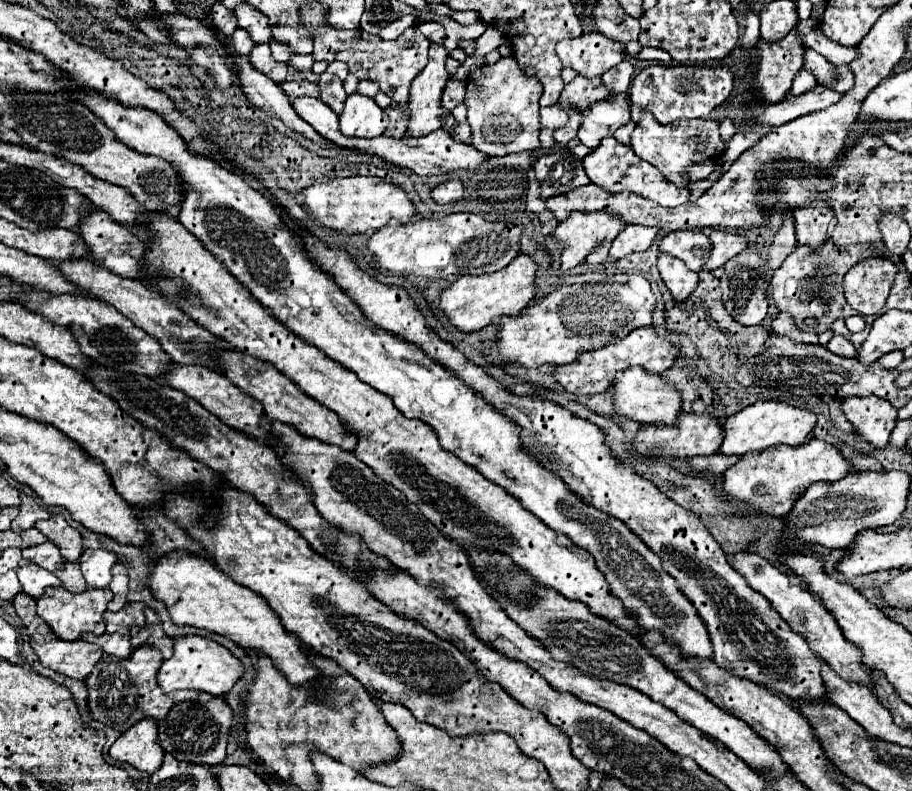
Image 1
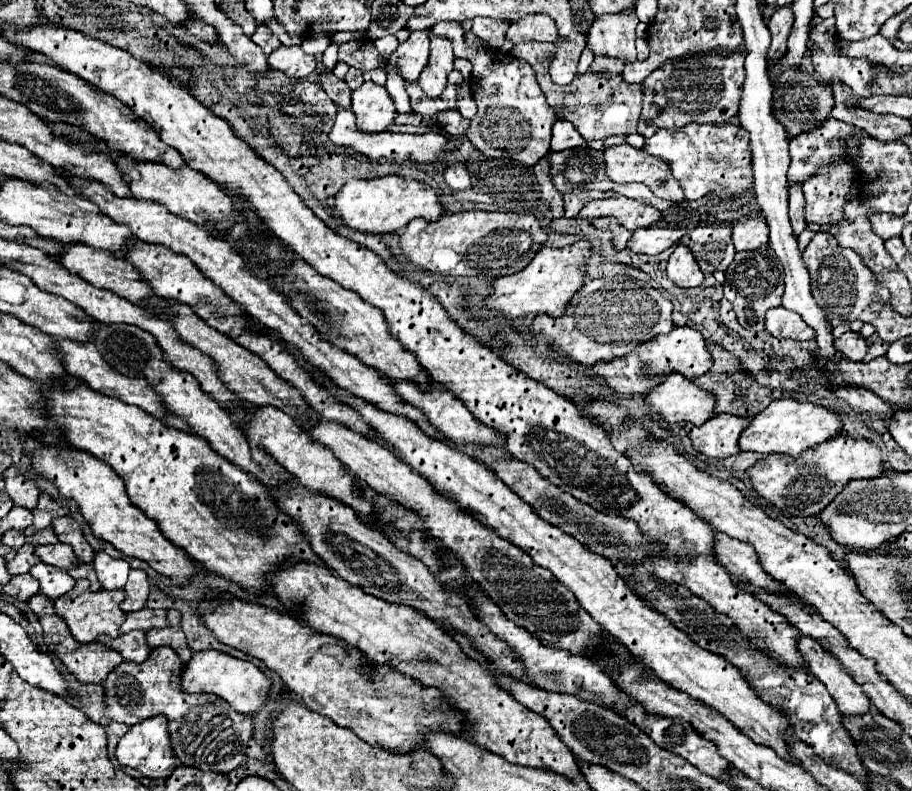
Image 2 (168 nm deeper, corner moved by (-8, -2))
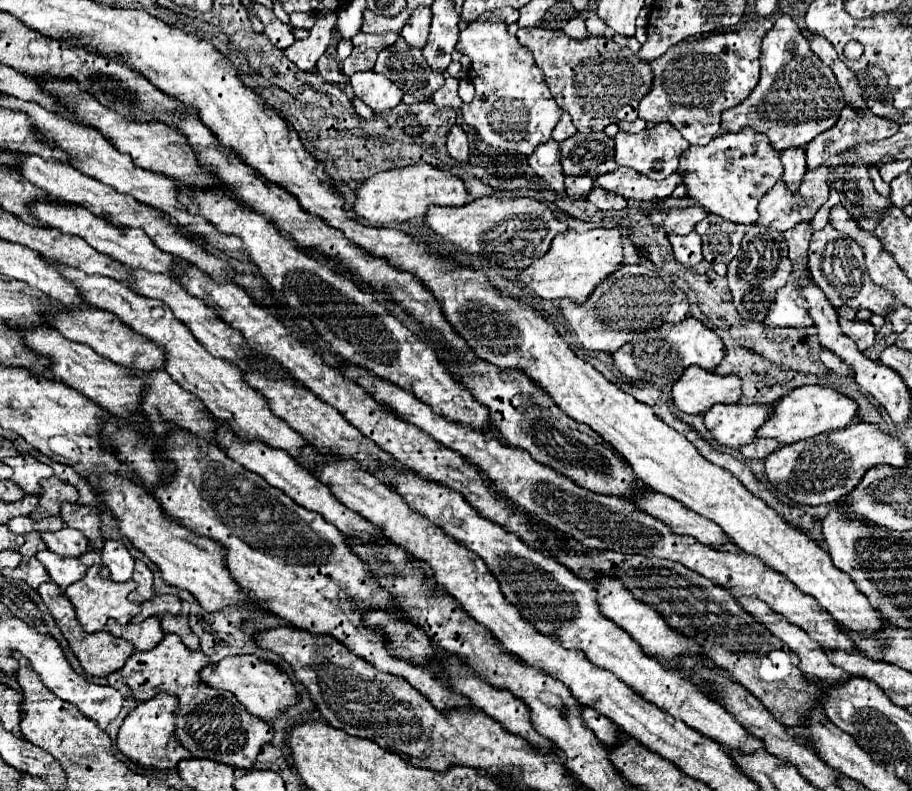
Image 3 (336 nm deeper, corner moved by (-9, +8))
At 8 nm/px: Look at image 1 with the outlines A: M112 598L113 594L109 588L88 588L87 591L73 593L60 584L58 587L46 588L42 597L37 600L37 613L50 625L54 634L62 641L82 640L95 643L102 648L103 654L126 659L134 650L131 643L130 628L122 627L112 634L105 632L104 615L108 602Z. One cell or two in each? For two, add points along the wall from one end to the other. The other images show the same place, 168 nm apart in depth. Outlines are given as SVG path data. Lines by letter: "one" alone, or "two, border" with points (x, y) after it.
A: two, border (105, 633), (96, 634), (87, 631), (80, 639)

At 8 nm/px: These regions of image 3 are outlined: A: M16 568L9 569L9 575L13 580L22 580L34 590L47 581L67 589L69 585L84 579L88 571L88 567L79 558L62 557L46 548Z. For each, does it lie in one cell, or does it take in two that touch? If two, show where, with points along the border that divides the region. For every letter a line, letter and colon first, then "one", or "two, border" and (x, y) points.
A: two, border (36, 555), (36, 558), (47, 571), (47, 576), (50, 580)

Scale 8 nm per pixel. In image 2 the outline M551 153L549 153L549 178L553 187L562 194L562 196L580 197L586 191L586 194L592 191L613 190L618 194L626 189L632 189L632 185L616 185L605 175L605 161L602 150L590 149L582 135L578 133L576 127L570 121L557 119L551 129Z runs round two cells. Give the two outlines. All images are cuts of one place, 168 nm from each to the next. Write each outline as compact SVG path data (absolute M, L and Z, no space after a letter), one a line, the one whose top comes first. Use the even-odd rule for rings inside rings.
M557 119L551 129L551 152L566 151L585 144L584 138L578 133L570 121Z
M585 143L566 151L549 153L549 178L562 196L580 197L592 191L613 190L618 194L632 185L616 185L605 175L602 150L590 149Z

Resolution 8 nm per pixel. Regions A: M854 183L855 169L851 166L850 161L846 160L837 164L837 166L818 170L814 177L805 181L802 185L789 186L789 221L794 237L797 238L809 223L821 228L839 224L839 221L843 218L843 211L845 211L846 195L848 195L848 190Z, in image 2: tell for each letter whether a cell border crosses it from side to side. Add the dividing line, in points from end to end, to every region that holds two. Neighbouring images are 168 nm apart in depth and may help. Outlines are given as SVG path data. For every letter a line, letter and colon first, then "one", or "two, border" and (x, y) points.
A: two, border (801, 185), (804, 198), (803, 216), (807, 223)

